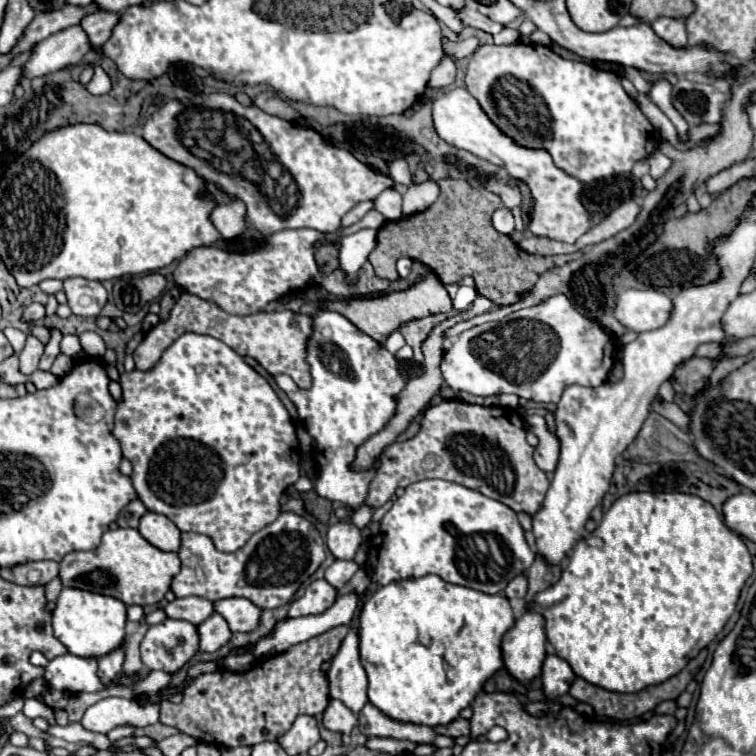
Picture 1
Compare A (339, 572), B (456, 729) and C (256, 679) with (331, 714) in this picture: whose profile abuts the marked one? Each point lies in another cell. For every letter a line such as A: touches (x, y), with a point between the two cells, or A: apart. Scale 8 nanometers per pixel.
A: apart
B: apart
C: touches (326, 707)

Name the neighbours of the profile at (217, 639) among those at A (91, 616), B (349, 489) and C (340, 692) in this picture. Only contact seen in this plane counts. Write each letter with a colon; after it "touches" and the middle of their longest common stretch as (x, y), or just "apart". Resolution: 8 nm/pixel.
A: apart
B: apart
C: apart

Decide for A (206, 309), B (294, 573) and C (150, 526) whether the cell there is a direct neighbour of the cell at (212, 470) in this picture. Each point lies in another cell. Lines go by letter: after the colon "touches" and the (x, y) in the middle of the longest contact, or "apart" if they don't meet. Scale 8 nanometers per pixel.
A: touches (194, 333)
B: touches (239, 547)
C: touches (168, 519)

